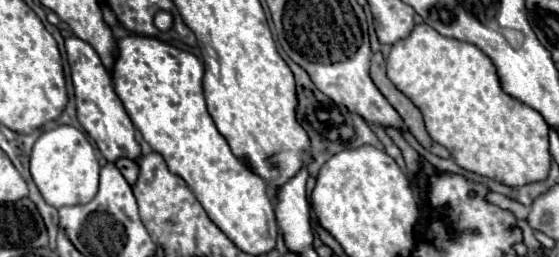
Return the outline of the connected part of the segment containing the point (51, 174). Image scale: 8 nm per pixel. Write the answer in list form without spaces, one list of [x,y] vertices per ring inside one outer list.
[[[58,125],[46,129],[34,143],[30,157],[30,173],[46,203],[60,209],[64,205],[88,203],[96,195],[100,165],[94,147],[80,129],[70,125]]]

